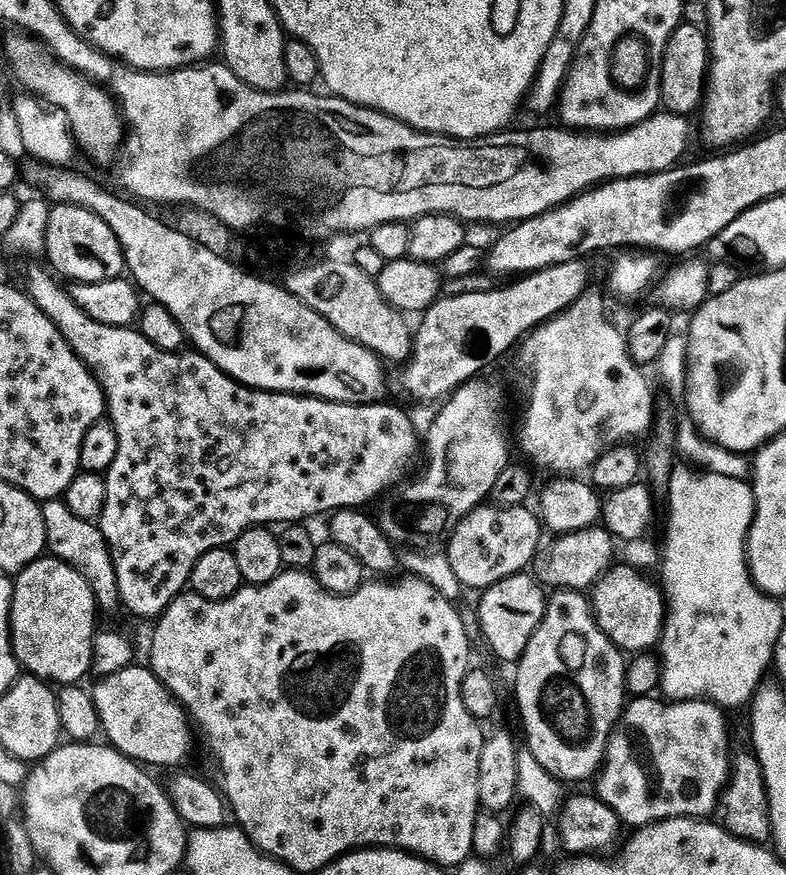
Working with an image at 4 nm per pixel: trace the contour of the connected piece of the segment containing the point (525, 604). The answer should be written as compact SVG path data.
M521 574L506 578L481 595L484 597L480 600L480 628L484 631L484 636L492 647L493 657L497 661L504 656L517 656L521 660L524 655L520 652L520 648L526 650L536 634L532 628L537 631L540 629L536 620L541 624L544 623L540 612L545 615L548 612L550 600L547 595L544 597L545 585L543 583L540 585L534 577L528 575Z

